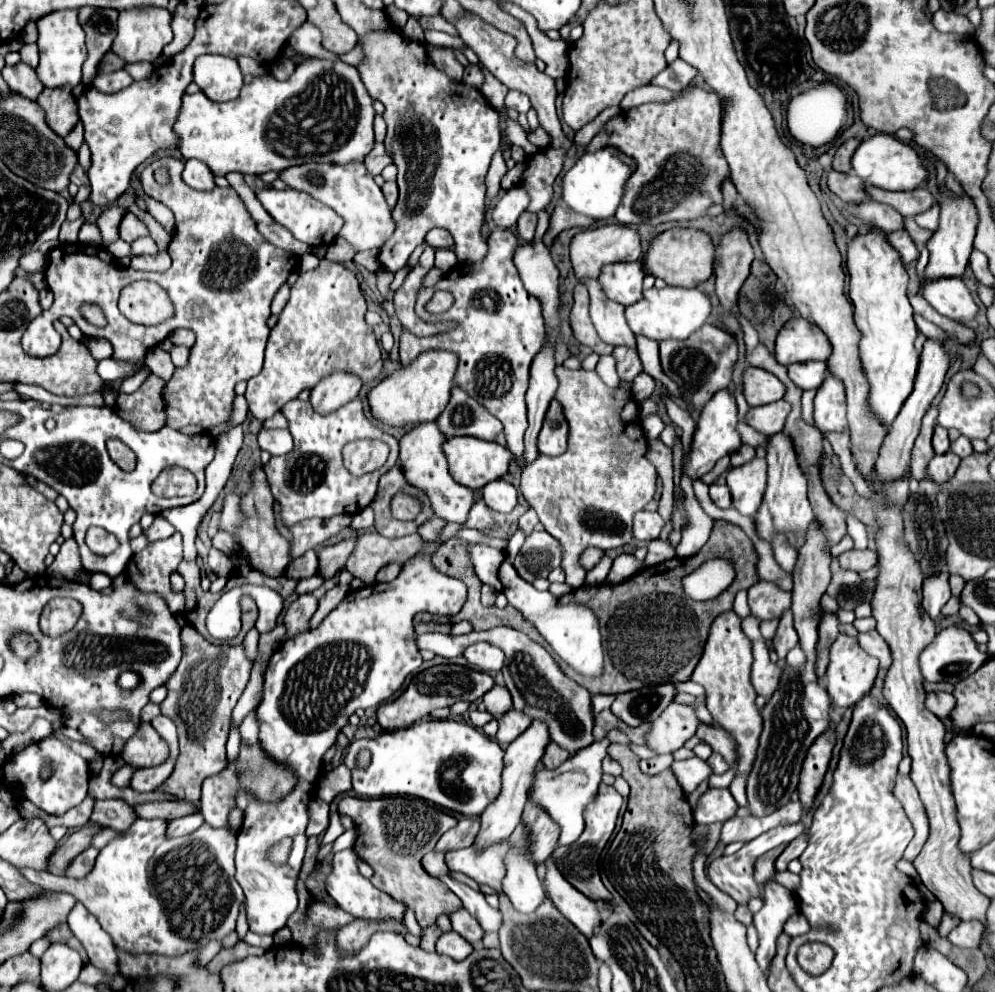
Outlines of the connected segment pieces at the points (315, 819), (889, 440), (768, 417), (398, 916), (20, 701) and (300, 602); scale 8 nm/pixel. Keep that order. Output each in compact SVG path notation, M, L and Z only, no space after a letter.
M320 798L308 802L308 828L306 836L318 836L328 828L328 804Z
M928 338L924 342L924 350L920 354L920 364L918 364L918 376L914 382L914 390L910 394L910 398L904 402L900 414L896 416L896 420L890 424L890 432L884 438L884 444L880 448L880 456L876 460L876 478L880 480L894 480L900 478L906 470L906 466L910 464L910 450L914 446L914 440L918 436L920 430L920 420L926 414L926 410L930 408L934 396L940 392L942 384L944 384L944 376L948 370L948 352L944 348L944 344L940 340L932 340Z
M786 400L764 404L758 408L750 408L746 412L746 424L764 436L772 436L784 428L788 412L790 412L790 404Z
M342 850L338 854L334 854L332 860L332 872L326 878L326 892L330 894L330 898L344 908L346 912L350 912L354 918L360 920L372 920L372 922L382 922L382 920L396 920L402 922L404 920L404 910L406 906L394 898L390 898L386 892L380 892L378 888L372 886L370 880L366 880L360 872L358 872L358 856L354 850Z
M26 692L26 694L18 694L18 696L14 696L14 704L16 704L16 706L30 706L30 708L36 708L36 706L42 704L42 698L36 696L36 694Z
M312 594L298 596L298 598L290 604L290 608L288 608L286 616L284 616L284 624L286 624L286 628L288 628L286 636L288 636L288 638L294 638L296 634L306 632L306 630L308 630L306 624L308 624L308 620L310 620L310 616L314 614L316 608L318 608L318 600L316 600Z

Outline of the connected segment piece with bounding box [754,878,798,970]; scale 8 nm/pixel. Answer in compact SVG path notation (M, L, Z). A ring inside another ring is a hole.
M774 878L768 880L762 890L764 906L754 914L754 926L760 938L756 960L762 970L768 970L776 954L776 940L784 930L784 922L798 910L798 898Z

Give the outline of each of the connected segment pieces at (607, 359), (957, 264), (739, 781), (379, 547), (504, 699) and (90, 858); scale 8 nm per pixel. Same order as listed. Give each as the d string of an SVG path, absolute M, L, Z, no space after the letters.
M600 356L600 362L596 366L596 372L604 380L604 383L610 387L615 387L620 382L616 371L616 362L614 362L612 356Z
M944 192L940 194L940 224L932 236L932 240L928 242L928 250L930 250L930 262L924 270L924 278L934 280L934 278L950 278L950 276L962 276L972 252L972 242L974 242L974 234L976 234L976 226L978 226L978 210L974 200L968 194L958 194L954 198L946 196Z
M734 776L734 780L732 780L732 784L730 784L729 790L734 800L736 800L736 803L740 807L747 805L747 797L746 792L744 792L744 788L746 788L746 778Z
M362 532L356 542L356 550L350 554L346 562L346 570L356 578L364 578L364 584L374 584L376 574L382 566L390 562L404 564L412 558L424 540L418 534L410 534L404 538L384 538L378 532Z
M494 686L492 690L488 690L488 694L484 694L484 704L486 704L486 710L494 716L494 718L500 718L506 710L512 708L512 698L508 694L508 690L504 686Z
M88 848L88 850L82 852L78 858L74 858L74 862L70 864L66 876L72 876L72 878L82 878L82 876L86 876L86 874L92 870L92 866L94 866L96 856L98 856L98 850L96 850L96 848Z

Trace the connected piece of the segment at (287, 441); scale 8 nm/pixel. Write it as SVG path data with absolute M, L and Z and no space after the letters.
M262 428L258 432L258 444L262 450L270 452L272 456L284 456L292 450L292 434L288 430Z

